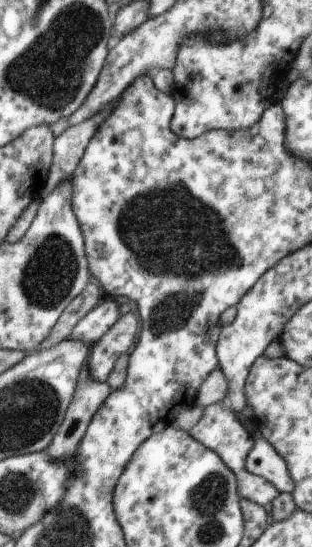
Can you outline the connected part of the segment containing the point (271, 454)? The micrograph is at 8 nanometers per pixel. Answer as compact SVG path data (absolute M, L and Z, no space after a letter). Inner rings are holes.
M255 436L253 447L245 459L245 469L255 476L269 481L280 493L293 494L295 483L283 457L273 449L267 439Z

